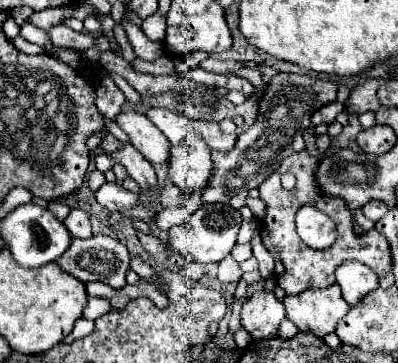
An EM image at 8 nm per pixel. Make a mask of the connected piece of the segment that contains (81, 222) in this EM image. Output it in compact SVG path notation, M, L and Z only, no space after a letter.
M72 208L68 218L64 220L66 228L74 238L90 238L92 236L92 224L90 224L90 214L78 208Z

